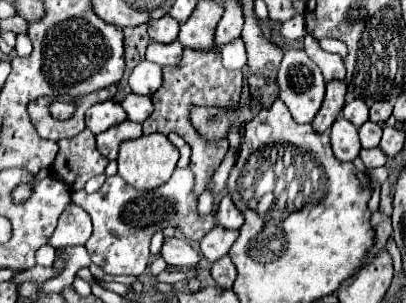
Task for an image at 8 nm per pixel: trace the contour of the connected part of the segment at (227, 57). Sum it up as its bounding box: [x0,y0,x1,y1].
[220,40,246,70]

